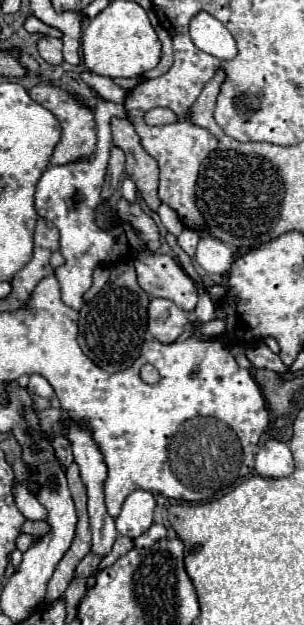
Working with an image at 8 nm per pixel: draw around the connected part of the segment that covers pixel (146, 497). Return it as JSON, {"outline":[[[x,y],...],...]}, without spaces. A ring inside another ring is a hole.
{"outline":[[[134,491],[126,497],[120,517],[116,519],[116,529],[120,535],[136,539],[142,535],[154,521],[154,509],[156,509],[156,499],[150,491]]]}

